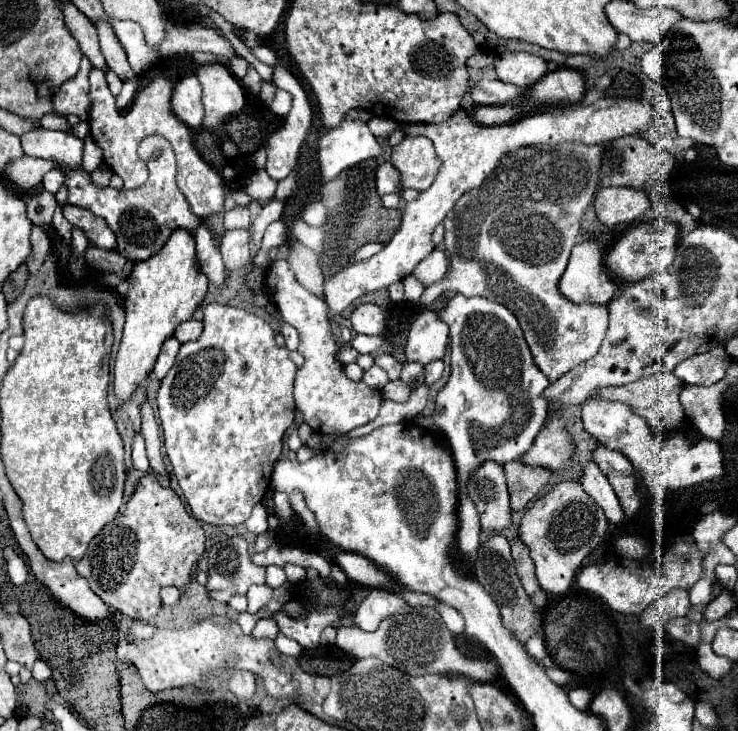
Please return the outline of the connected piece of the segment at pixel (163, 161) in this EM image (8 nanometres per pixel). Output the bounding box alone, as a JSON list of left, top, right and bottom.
[54,136,200,260]

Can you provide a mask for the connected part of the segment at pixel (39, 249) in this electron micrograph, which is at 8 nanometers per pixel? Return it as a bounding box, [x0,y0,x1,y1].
[26,226,52,274]

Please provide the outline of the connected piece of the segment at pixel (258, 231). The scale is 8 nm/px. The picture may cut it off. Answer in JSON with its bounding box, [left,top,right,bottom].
[252,202,284,246]

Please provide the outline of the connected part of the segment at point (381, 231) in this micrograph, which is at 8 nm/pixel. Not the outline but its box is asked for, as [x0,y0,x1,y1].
[320,160,400,278]

